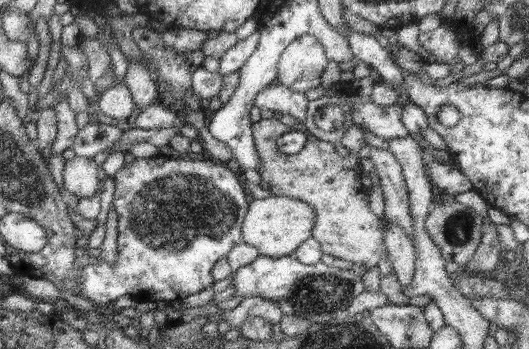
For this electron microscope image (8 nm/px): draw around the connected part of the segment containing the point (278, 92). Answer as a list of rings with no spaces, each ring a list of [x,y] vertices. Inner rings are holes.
[[[283,85],[269,86],[256,96],[254,106],[260,110],[272,110],[275,113],[291,114],[303,125],[307,116],[305,93],[295,92]]]

